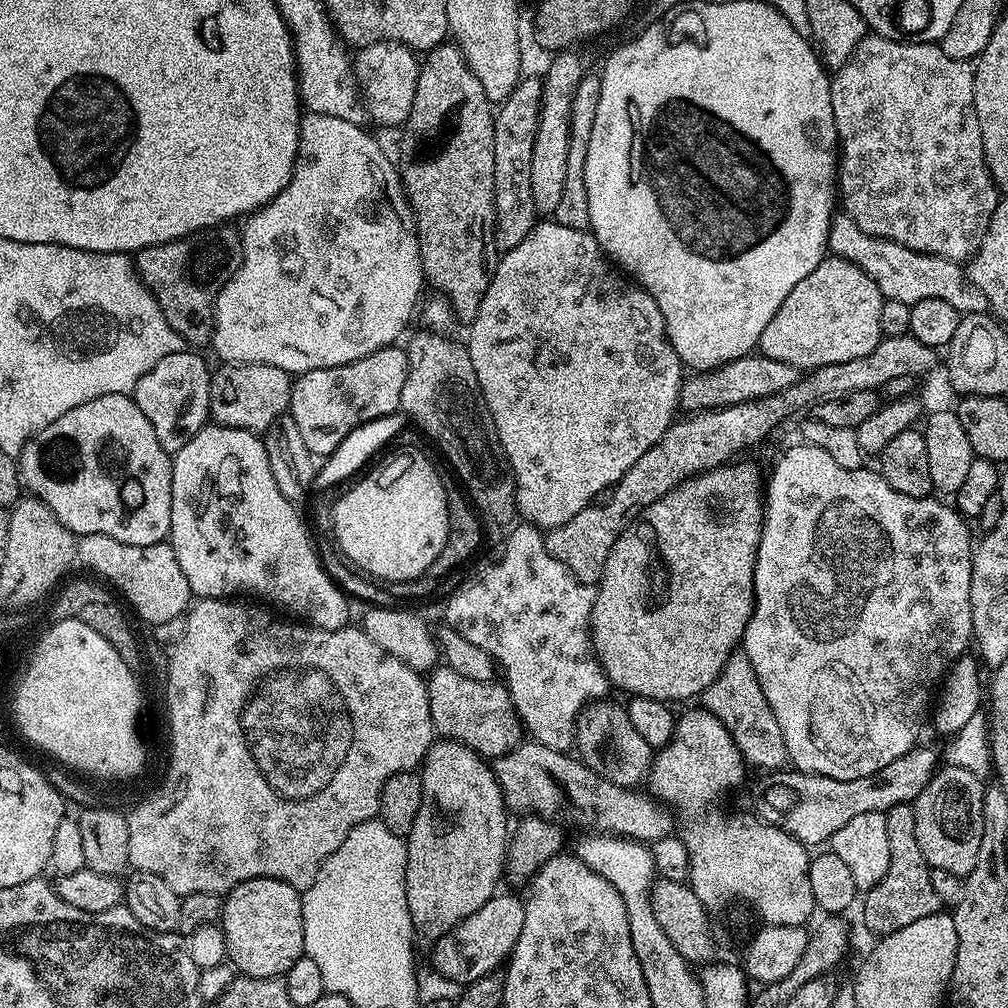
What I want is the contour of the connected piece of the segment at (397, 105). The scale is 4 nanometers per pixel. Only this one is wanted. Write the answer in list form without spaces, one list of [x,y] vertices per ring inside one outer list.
[[[393,40],[359,49],[354,56],[354,76],[366,105],[367,115],[373,116],[386,128],[392,128],[395,124],[407,125],[408,115],[414,106],[420,65],[421,61],[413,49]]]

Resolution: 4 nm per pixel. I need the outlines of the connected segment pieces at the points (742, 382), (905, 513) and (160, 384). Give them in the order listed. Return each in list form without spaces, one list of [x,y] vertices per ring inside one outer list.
[[[749,354],[731,360],[721,368],[712,368],[708,372],[692,374],[680,385],[680,408],[685,413],[707,412],[714,408],[728,408],[731,404],[745,404],[751,400],[766,400],[782,390],[790,390],[800,381],[801,369],[762,354]]]
[[[797,442],[781,454],[780,461],[772,468],[772,477],[766,480],[764,530],[752,583],[756,607],[752,610],[742,641],[742,651],[750,658],[754,674],[758,674],[762,694],[766,694],[770,710],[774,710],[774,718],[778,718],[778,726],[782,726],[782,738],[786,738],[791,767],[798,772],[813,772],[839,780],[874,774],[882,770],[882,766],[890,766],[894,758],[902,758],[902,754],[917,747],[919,740],[916,739],[920,736],[928,703],[931,700],[933,703],[934,693],[948,669],[969,651],[974,640],[970,606],[974,539],[968,533],[969,521],[951,503],[943,504],[936,500],[940,498],[932,496],[910,498],[889,486],[879,471],[868,471],[867,467],[846,470],[838,466],[826,450],[803,442]]]
[[[185,350],[166,354],[158,366],[154,366],[136,384],[134,399],[138,410],[146,414],[150,426],[154,426],[154,434],[158,434],[158,442],[162,442],[162,450],[170,454],[182,450],[198,430],[209,423],[210,382],[212,372],[208,364],[199,356],[199,351]]]

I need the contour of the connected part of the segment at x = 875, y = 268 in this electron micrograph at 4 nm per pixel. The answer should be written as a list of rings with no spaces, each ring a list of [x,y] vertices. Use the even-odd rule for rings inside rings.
[[[836,214],[828,231],[828,252],[861,268],[878,286],[885,300],[906,302],[910,306],[922,298],[942,298],[961,314],[988,312],[988,300],[968,279],[965,269],[955,260],[915,252],[898,242],[883,240],[858,230],[858,222],[847,214]]]

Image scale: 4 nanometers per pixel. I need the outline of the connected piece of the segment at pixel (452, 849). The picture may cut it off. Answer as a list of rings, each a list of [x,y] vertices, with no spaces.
[[[441,739],[433,743],[424,755],[424,762],[418,772],[422,782],[422,810],[406,837],[408,857],[406,858],[405,888],[406,903],[415,928],[415,935],[422,941],[435,942],[450,930],[458,927],[474,910],[482,910],[491,896],[497,895],[500,875],[506,872],[510,828],[508,805],[492,773],[492,764],[457,740]]]

